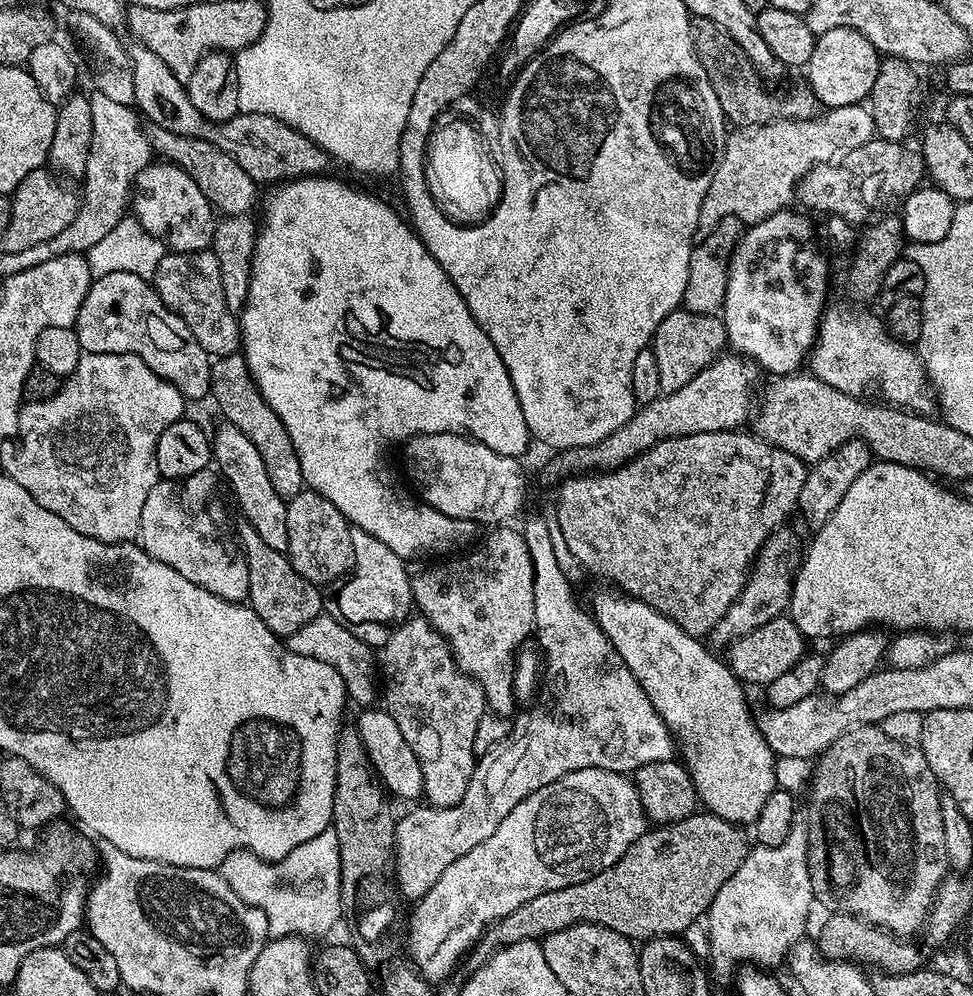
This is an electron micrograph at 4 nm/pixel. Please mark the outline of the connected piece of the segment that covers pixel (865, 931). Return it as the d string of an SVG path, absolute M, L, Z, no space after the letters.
M833 912L827 917L829 920L820 928L818 943L820 952L830 960L846 960L857 965L881 964L887 974L910 974L921 971L924 956L912 945L908 938L895 936L884 928L878 928L858 916L851 916L845 912Z

